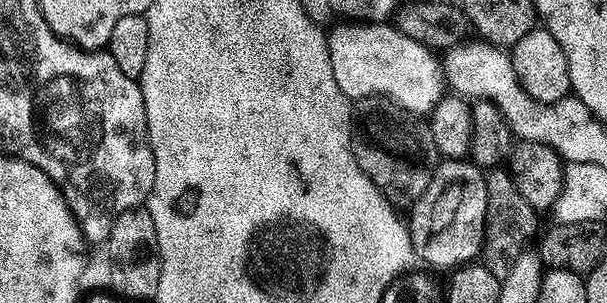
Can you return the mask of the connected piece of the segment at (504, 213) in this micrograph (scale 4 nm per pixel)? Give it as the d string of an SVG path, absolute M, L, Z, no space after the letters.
M490 169L485 183L487 184L487 216L485 217L485 242L481 246L480 257L483 259L484 266L496 278L502 279L509 275L515 260L525 253L532 243L529 241L532 240L533 233L535 233L534 238L538 233L539 214L531 204L527 204L527 200L523 200L523 192L519 192L508 169Z

